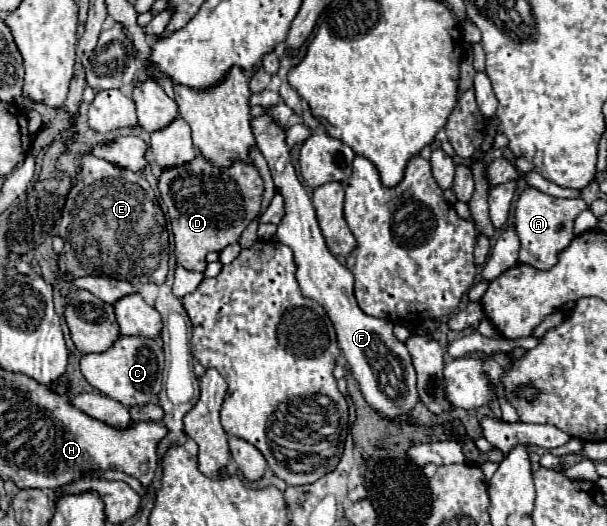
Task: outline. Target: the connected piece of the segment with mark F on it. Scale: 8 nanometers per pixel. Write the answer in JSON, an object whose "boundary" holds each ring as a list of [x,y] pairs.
{"boundary":[[[268,111],[258,117],[252,117],[250,127],[256,139],[256,147],[262,151],[264,159],[268,161],[276,191],[284,197],[284,217],[278,225],[276,235],[280,243],[288,245],[294,251],[296,279],[300,283],[304,297],[318,301],[326,309],[336,329],[340,351],[346,357],[348,367],[354,379],[358,381],[364,399],[378,413],[382,413],[382,417],[398,417],[400,413],[410,413],[418,401],[418,391],[416,391],[416,373],[406,345],[394,337],[392,333],[394,325],[388,319],[370,317],[358,307],[354,299],[354,275],[344,265],[340,265],[340,261],[328,251],[324,243],[324,237],[316,221],[314,205],[306,189],[298,181],[292,163],[292,153],[286,143],[284,127],[280,127]]]}

